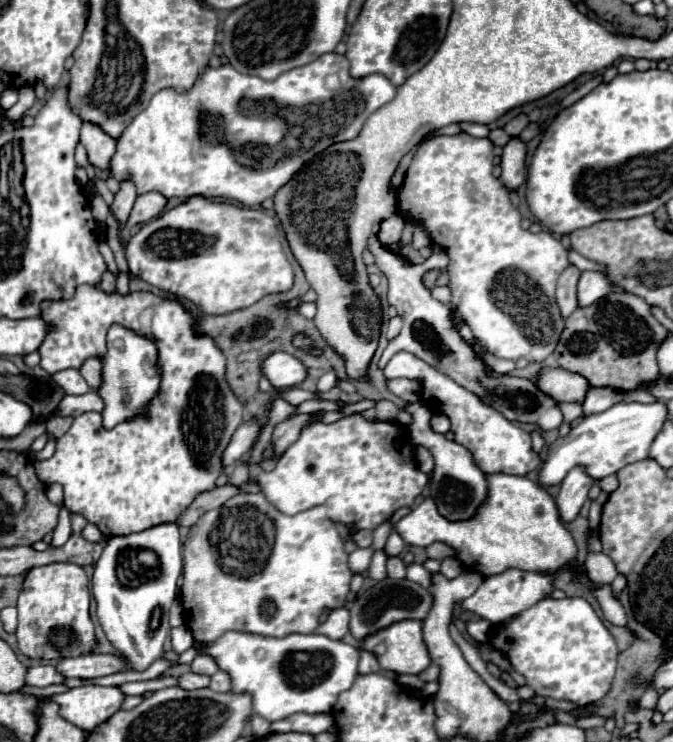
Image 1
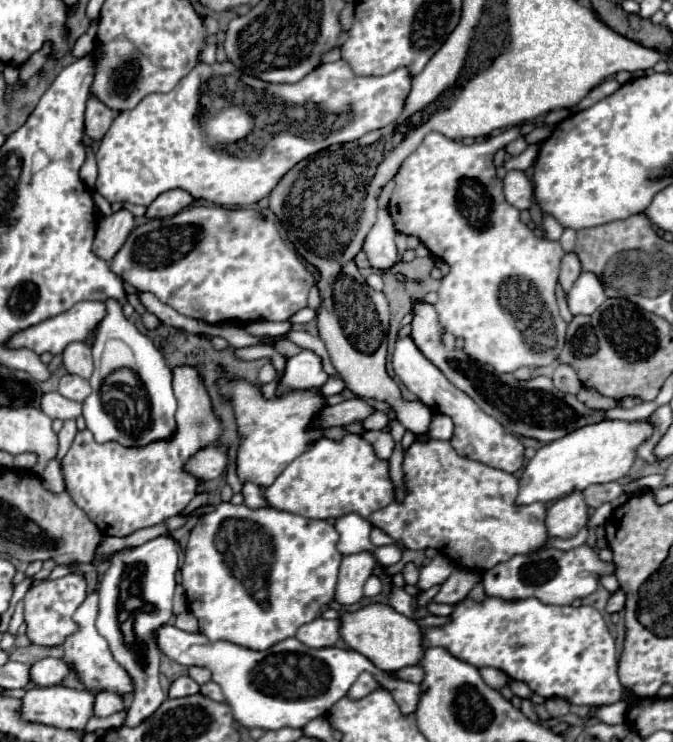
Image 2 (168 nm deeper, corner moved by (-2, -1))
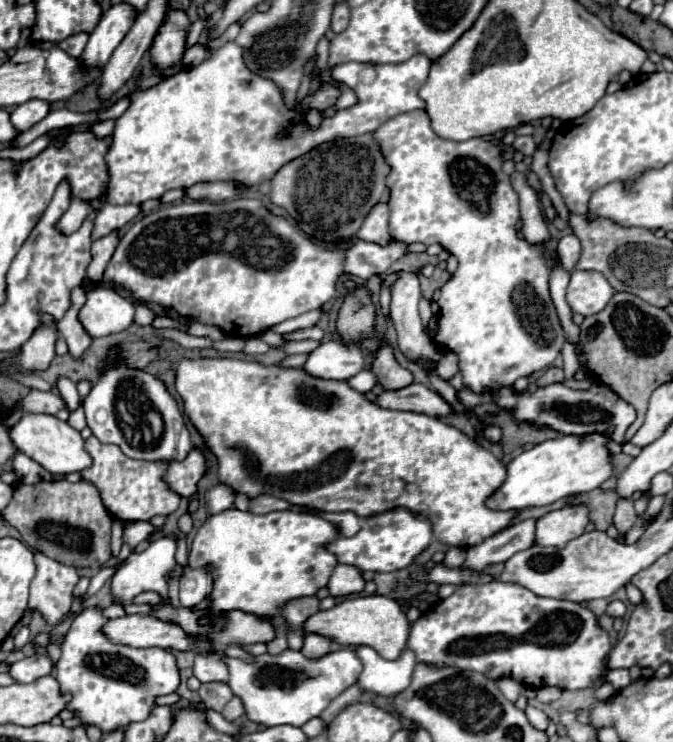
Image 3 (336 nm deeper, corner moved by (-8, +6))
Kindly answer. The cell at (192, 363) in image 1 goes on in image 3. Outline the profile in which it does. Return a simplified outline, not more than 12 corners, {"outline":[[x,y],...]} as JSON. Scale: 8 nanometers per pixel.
{"outline":[[85,440],[93,482],[117,520],[171,514],[179,496],[163,482],[167,462],[127,458]]}

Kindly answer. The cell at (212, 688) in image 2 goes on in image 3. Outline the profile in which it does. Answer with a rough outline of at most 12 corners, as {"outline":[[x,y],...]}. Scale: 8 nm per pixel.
{"outline":[[219,682],[201,684],[205,708],[221,712],[233,698],[231,688]]}

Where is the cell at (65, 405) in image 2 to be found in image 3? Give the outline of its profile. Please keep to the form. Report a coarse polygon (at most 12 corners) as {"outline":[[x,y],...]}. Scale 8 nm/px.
{"outline":[[29,390],[17,406],[29,414],[65,408],[53,392]]}

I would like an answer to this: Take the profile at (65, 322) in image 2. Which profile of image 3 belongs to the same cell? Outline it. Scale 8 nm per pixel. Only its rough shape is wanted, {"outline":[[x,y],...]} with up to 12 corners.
{"outline":[[117,290],[89,292],[79,320],[91,338],[127,330],[135,304]]}

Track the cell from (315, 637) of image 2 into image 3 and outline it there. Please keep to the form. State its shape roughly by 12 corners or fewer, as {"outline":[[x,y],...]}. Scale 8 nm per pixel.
{"outline":[[307,634],[303,654],[321,658],[329,652],[331,640]]}

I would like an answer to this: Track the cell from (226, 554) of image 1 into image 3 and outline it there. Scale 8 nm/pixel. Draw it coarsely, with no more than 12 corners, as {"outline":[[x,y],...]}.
{"outline":[[229,508],[197,530],[189,564],[215,566],[215,614],[273,616],[337,566],[335,526]]}

